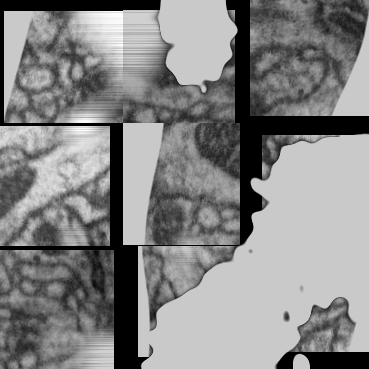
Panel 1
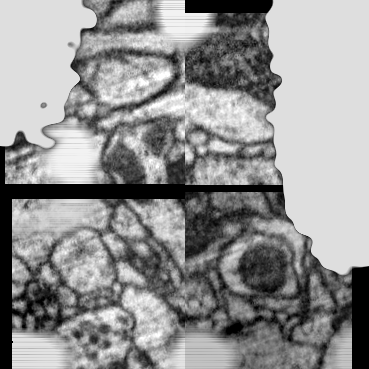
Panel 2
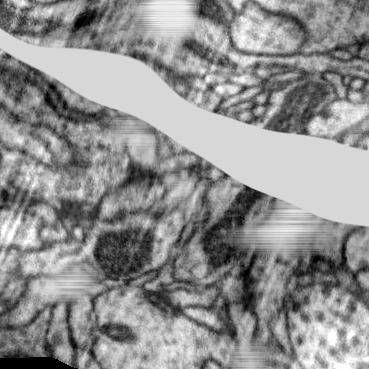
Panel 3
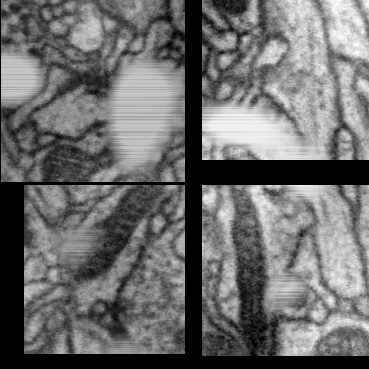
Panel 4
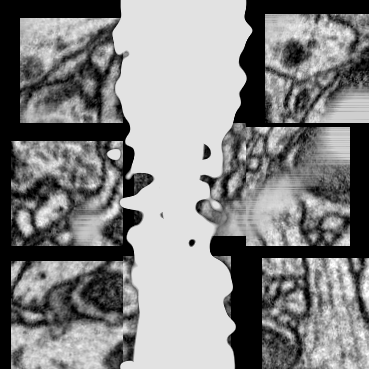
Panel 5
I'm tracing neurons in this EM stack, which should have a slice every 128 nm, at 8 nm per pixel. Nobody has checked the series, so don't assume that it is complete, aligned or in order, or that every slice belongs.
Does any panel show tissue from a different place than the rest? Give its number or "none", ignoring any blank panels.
none

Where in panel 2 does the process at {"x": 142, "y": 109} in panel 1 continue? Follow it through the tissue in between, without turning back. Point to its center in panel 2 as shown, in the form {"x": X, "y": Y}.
{"x": 217, "y": 145}

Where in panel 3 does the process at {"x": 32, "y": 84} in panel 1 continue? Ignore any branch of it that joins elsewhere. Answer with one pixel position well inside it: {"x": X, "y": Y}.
{"x": 339, "y": 116}

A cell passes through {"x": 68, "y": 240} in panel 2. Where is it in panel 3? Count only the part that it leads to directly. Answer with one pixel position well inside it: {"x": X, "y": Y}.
{"x": 327, "y": 242}

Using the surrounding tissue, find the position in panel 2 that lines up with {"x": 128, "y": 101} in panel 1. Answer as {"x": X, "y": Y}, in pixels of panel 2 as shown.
{"x": 233, "y": 132}

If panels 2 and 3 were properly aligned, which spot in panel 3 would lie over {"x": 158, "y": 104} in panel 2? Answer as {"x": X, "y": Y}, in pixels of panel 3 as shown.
{"x": 262, "y": 56}

